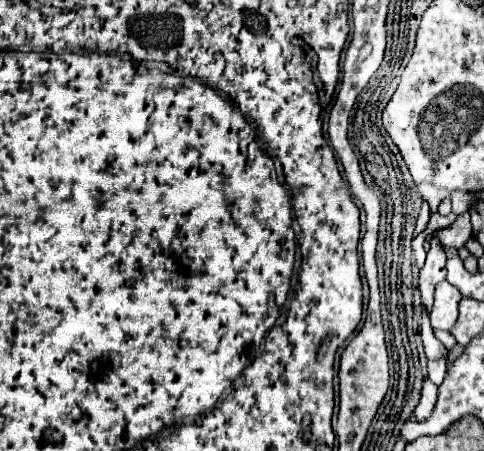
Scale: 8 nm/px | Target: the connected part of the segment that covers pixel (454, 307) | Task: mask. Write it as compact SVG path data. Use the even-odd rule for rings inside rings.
M446 280L438 284L434 292L434 306L430 312L432 318L432 328L442 328L450 330L458 318L458 302L462 300L458 288L448 284Z

